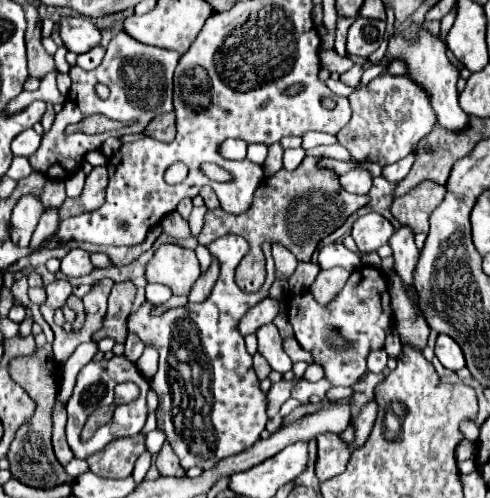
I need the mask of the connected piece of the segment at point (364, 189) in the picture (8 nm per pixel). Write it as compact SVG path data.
M354 168L340 176L340 184L344 190L354 194L368 194L372 188L372 174L364 168Z

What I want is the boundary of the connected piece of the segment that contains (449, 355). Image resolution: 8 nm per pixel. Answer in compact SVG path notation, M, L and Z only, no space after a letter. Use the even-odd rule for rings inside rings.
M438 334L434 354L436 354L436 358L440 360L440 364L442 364L444 368L448 368L448 370L460 370L460 368L466 366L464 354L462 354L460 346L458 346L450 336Z

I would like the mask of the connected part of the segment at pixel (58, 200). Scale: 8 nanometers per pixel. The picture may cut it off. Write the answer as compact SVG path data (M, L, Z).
M48 180L46 186L44 186L44 190L42 190L40 200L42 200L42 204L46 208L58 208L66 200L64 182L62 180Z

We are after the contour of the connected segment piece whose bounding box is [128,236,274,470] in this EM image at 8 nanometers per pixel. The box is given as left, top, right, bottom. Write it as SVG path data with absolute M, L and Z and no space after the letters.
M222 236L212 240L208 246L210 254L220 262L220 276L212 288L212 294L208 300L202 304L188 304L186 308L176 308L168 310L162 316L150 316L150 310L154 308L152 304L144 302L144 306L128 316L128 330L136 332L144 344L154 344L160 352L160 368L152 380L152 386L158 392L158 428L168 436L170 446L174 448L180 466L184 470L198 466L202 470L212 468L216 462L222 458L234 456L248 446L252 446L258 438L260 432L266 426L266 394L260 390L260 382L256 378L256 372L252 368L252 356L246 352L244 338L238 336L238 322L240 318L260 300L268 296L268 288L274 282L274 260L270 252L270 244L262 244L262 252L266 256L266 280L260 286L258 292L246 294L242 292L236 282L234 282L234 270L238 268L240 260L248 252L248 242L242 236Z

